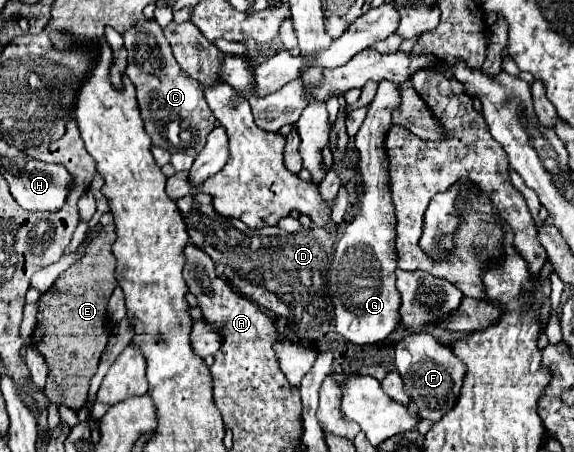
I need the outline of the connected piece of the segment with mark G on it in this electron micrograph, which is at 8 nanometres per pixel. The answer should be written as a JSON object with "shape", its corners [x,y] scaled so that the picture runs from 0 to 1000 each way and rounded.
{"shape":[[[666,175],[648,228],[641,232],[641,254],[617,303],[627,338],[624,365],[631,387],[627,471],[606,493],[596,529],[589,533],[582,582],[571,604],[571,639],[585,692],[585,732],[599,750],[624,763],[666,759],[697,710],[697,653],[686,631],[686,454],[679,431],[676,352],[669,334],[669,308],[683,277],[683,250],[697,237],[697,223],[697,188],[679,175]]]}

